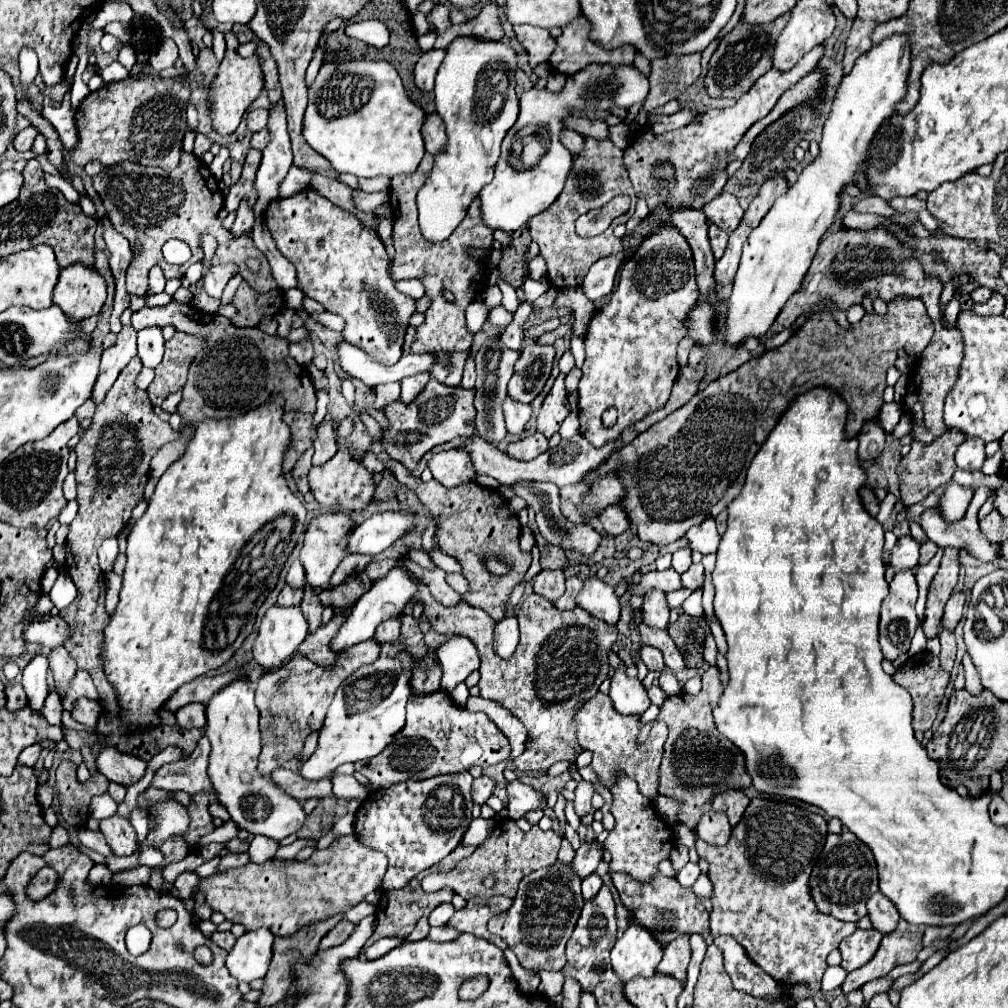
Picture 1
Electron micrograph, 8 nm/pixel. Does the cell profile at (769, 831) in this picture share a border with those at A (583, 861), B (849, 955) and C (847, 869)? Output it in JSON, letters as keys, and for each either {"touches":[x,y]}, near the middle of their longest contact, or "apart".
{"A":"apart","B":{"touches":[846,937]},"C":{"touches":[812,896]}}

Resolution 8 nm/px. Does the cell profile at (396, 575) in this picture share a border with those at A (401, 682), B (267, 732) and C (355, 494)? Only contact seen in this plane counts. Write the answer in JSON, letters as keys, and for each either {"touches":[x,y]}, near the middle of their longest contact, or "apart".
{"A":"apart","B":{"touches":[354,645]},"C":"apart"}

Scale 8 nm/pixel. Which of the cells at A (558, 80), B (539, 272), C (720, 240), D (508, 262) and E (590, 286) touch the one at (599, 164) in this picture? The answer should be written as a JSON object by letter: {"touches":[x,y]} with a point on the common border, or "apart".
{"A":"apart","B":{"touches":[545,262]},"C":"apart","D":{"touches":[529,233]},"E":{"touches":[596,261]}}

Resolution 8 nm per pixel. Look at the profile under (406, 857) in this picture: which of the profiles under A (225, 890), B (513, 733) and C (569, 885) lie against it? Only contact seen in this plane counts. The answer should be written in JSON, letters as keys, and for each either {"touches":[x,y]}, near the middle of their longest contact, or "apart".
{"A":{"touches":[375,849]},"B":"apart","C":"apart"}

